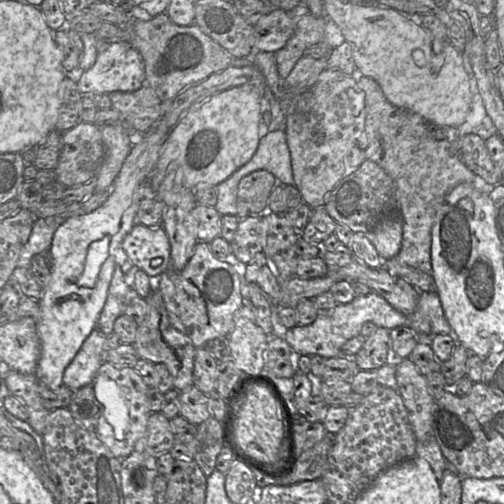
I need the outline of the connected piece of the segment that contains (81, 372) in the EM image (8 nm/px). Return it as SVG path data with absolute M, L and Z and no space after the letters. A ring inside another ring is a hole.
M96 327L83 342L81 348L65 368L63 385L73 392L91 385L96 373L104 363L104 354L107 352L107 335Z

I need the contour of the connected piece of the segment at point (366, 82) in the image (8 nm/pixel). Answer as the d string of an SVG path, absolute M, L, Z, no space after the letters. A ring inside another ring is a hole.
M463 56L463 60L469 75L470 108L465 121L448 130L446 140L434 139L427 129L427 121L421 115L392 105L374 79L363 75L357 81L365 93L365 131L368 138L366 159L377 163L393 179L396 186L396 212L403 221L402 246L396 258L400 263L428 274L432 272L431 232L436 214L454 187L461 183L472 183L476 177L474 172L451 153L451 141L473 133L485 142L497 133L494 124L493 127L485 128L482 123L488 114L469 58Z

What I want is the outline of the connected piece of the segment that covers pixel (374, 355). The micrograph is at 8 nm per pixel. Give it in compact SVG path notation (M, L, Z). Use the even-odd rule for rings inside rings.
M377 328L370 335L354 359L363 371L376 371L383 365L393 360L391 354L390 330Z

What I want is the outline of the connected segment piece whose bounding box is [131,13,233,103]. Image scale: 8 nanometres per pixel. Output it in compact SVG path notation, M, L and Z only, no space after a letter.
M166 13L150 20L131 17L131 28L131 45L143 58L146 84L156 92L163 103L172 101L187 87L226 69L232 63L232 56L196 24L178 26Z

